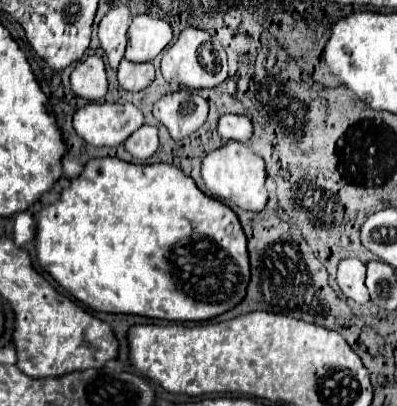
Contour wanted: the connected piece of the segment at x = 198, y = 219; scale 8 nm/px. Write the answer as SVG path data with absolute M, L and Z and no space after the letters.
M93 158L89 160L81 174L77 178L71 178L69 186L61 190L59 200L53 204L43 206L37 214L37 230L35 230L35 248L37 248L37 262L39 266L53 276L57 284L61 284L67 292L71 292L75 298L79 298L85 306L99 310L99 312L113 312L113 314L139 314L159 320L177 320L177 322L197 322L197 320L209 320L215 318L227 310L231 310L235 304L239 304L245 296L245 288L249 282L249 254L247 254L247 240L241 230L241 224L237 220L237 214L221 204L219 200L213 200L205 196L195 182L177 166L173 164L131 164L123 162L119 158Z

